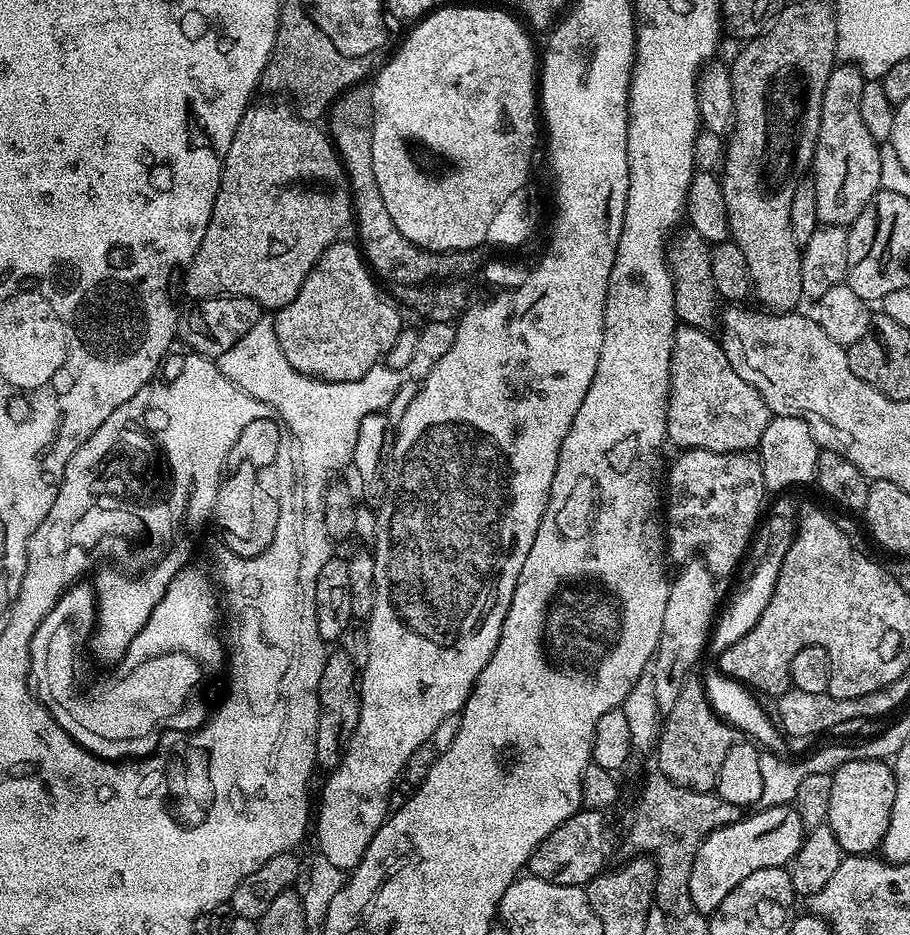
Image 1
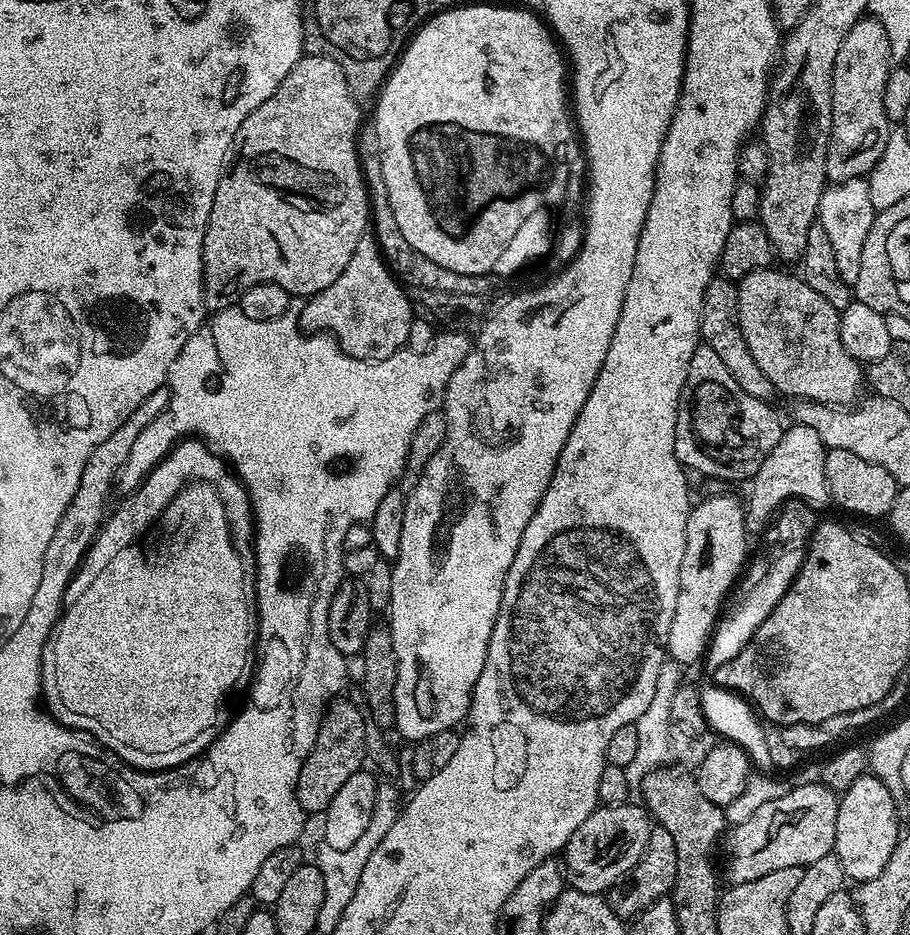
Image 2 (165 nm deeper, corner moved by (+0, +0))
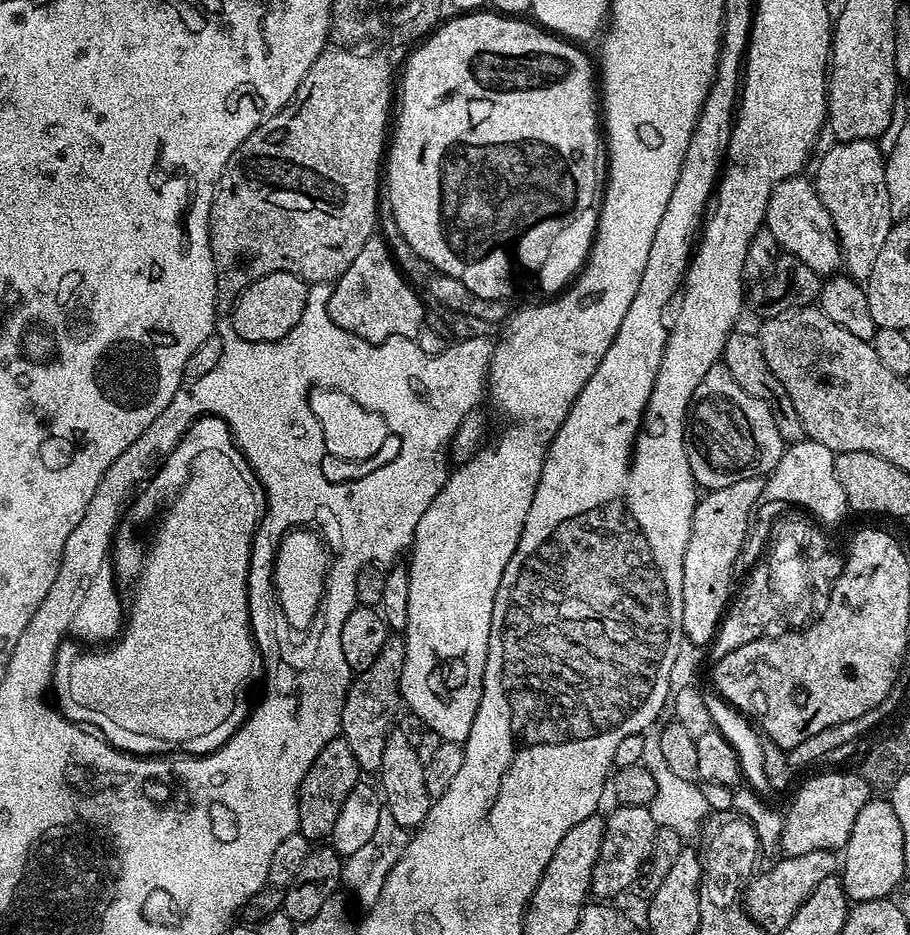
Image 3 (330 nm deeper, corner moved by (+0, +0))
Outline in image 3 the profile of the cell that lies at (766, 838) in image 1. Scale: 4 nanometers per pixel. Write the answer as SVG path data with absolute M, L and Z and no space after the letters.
M824 772L821 776L812 776L796 792L788 812L784 816L784 829L780 839L779 851L784 856L797 856L798 854L810 854L810 850L842 850L848 845L850 830L854 830L854 818L858 818L858 812L866 806L870 799L870 787L863 777L852 772Z

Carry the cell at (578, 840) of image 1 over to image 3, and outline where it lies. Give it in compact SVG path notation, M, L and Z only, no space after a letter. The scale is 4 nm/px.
M616 806L613 809L612 813L607 813L604 822L602 850L598 850L598 862L594 862L592 875L591 895L604 902L611 901L611 896L622 895L639 876L641 879L642 869L649 863L652 855L657 829L647 808Z

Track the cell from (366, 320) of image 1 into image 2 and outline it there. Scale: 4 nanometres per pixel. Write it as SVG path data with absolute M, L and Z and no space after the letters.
M366 234L358 242L358 246L354 246L350 266L346 266L346 270L342 270L342 274L338 274L338 278L334 278L334 282L326 286L326 290L305 299L304 309L300 314L300 326L308 334L327 334L334 337L345 357L353 356L356 360L375 362L390 358L407 345L413 319L414 309L409 293L389 272L388 265L380 254L380 247L376 245L375 235Z

